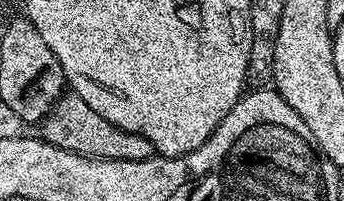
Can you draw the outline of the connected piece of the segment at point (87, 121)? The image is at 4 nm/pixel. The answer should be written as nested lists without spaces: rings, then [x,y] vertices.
[[[65,94],[57,100],[56,105],[42,121],[43,140],[58,146],[62,150],[70,150],[79,156],[93,156],[96,160],[125,160],[126,162],[142,162],[154,155],[154,149],[146,138],[138,134],[130,134],[102,118],[95,110],[90,110],[82,98],[74,94]]]

